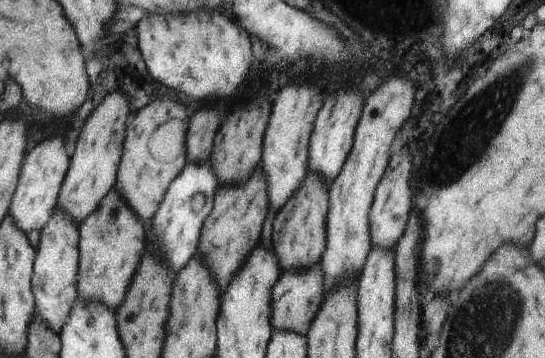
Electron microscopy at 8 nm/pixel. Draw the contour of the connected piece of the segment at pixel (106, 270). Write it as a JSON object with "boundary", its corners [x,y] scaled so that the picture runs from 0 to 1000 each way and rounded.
{"boundary":[[[209,522],[185,581],[149,631],[147,832],[160,844],[189,844],[204,866],[213,866],[235,821],[244,765],[251,763],[262,729],[268,687],[264,623]]]}

